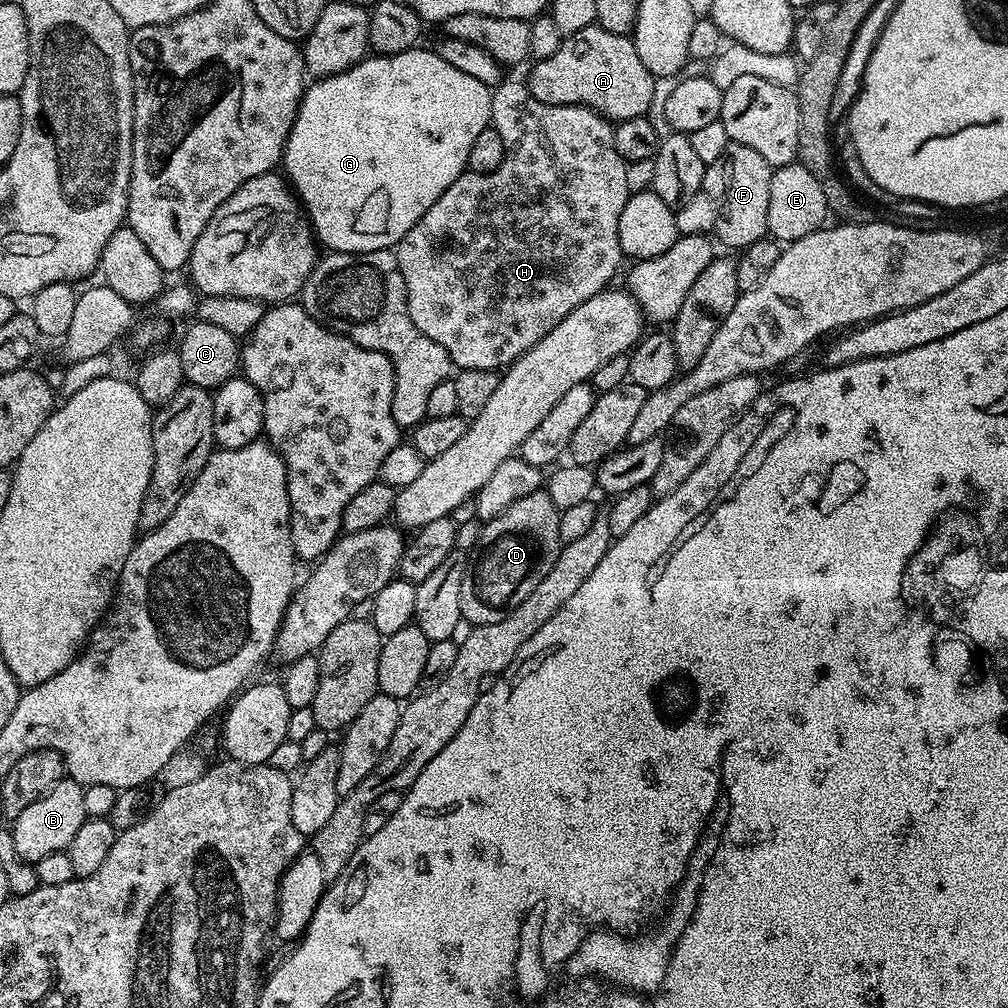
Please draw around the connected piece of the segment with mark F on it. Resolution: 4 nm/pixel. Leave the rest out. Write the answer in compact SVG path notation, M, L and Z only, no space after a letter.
M729 143L728 149L704 169L703 192L714 202L714 236L728 248L739 250L768 236L766 213L770 211L770 178L774 169L750 146Z

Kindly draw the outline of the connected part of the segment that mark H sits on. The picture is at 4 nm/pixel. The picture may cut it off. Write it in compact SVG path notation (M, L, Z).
M505 79L492 88L492 118L491 127L498 130L502 142L506 146L506 154L502 166L485 176L465 174L459 176L418 218L418 222L401 238L396 245L396 261L402 270L402 278L406 282L408 309L410 318L426 338L434 338L446 354L450 354L453 365L463 370L503 370L513 364L526 350L533 348L539 340L546 338L570 310L582 306L586 298L594 298L594 294L605 291L608 284L616 276L620 268L622 253L618 242L618 218L622 218L622 206L626 206L630 193L626 190L626 162L618 154L614 146L614 128L599 112L593 108L582 106L550 106L546 102L538 102L528 93L527 83Z

